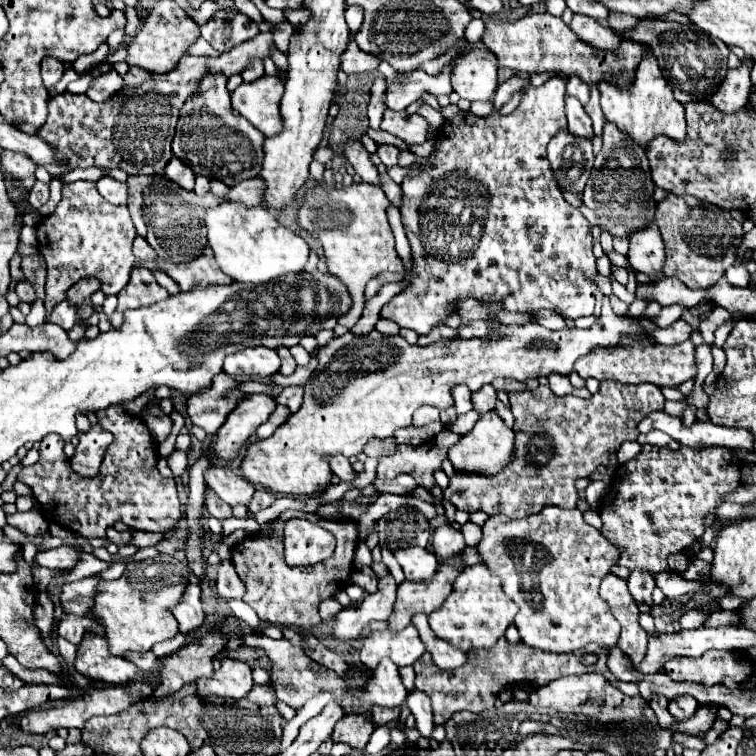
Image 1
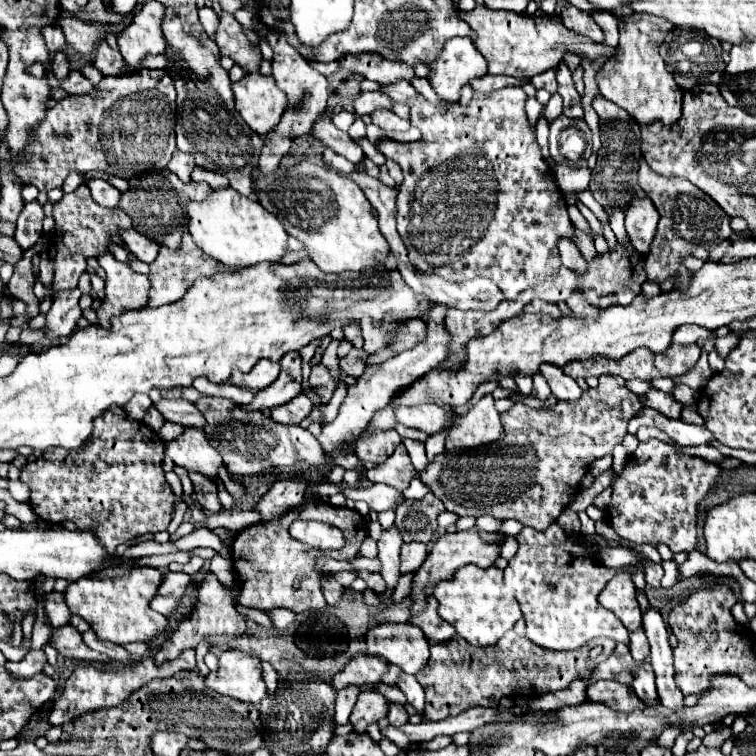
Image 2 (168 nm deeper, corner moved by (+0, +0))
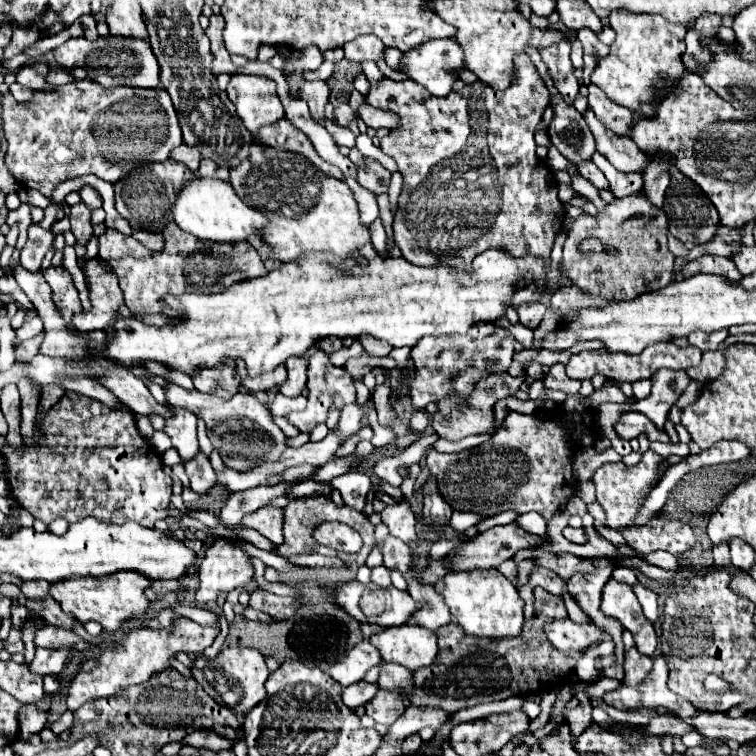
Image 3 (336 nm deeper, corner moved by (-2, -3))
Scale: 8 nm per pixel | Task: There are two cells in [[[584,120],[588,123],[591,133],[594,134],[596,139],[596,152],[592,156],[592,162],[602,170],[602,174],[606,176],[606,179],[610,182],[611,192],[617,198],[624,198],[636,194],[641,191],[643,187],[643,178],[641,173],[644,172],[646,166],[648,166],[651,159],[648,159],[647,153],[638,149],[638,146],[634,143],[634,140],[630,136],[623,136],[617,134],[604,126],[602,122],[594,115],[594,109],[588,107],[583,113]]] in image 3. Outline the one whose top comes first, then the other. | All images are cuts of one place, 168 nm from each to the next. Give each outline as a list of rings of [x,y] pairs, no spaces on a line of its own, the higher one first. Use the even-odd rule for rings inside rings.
[[[588,107],[583,113],[591,133],[596,139],[596,150],[612,164],[617,171],[628,173],[643,173],[651,159],[647,153],[638,149],[630,136],[617,134],[604,126],[594,115],[594,109]]]
[[[598,151],[593,154],[591,159],[592,162],[602,170],[602,174],[606,176],[606,179],[610,182],[610,191],[617,198],[631,196],[632,194],[641,191],[644,184],[641,173],[632,172],[626,174],[617,171],[616,168],[614,168]]]

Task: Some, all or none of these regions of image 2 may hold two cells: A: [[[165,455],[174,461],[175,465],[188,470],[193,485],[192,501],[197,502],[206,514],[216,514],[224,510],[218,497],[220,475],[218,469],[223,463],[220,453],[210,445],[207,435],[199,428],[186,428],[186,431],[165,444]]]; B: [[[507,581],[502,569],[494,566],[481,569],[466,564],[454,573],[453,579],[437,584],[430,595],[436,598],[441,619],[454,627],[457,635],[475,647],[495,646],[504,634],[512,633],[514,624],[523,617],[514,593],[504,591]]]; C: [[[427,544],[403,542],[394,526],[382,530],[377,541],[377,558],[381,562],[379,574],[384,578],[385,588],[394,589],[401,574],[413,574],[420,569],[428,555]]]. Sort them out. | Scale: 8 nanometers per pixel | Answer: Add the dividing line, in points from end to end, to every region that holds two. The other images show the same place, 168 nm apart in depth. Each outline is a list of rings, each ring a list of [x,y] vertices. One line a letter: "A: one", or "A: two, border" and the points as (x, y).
A: two, border (189, 472), (199, 472), (216, 485)
B: one
C: two, border (403, 542), (399, 553), (399, 570), (401, 573)

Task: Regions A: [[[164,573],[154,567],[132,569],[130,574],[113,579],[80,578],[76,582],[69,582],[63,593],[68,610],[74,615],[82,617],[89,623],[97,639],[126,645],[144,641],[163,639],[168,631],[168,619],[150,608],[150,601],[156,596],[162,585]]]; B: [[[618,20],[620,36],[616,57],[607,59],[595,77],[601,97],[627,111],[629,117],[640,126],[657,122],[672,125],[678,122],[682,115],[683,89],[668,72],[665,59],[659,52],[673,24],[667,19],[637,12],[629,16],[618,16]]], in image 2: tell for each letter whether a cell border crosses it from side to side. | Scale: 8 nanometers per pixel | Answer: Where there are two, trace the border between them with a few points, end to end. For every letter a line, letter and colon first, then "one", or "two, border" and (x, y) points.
A: one
B: one

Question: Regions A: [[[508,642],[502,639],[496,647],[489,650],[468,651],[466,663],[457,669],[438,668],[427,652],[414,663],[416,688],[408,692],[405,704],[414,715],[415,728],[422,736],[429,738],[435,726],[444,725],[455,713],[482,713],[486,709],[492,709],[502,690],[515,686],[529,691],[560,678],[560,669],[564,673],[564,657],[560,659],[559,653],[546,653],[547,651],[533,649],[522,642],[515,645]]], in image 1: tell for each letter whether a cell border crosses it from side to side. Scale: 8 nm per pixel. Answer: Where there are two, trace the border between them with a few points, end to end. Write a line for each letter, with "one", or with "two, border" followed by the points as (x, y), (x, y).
A: two, border (416, 688), (421, 690), (430, 700), (432, 719), (435, 725)

